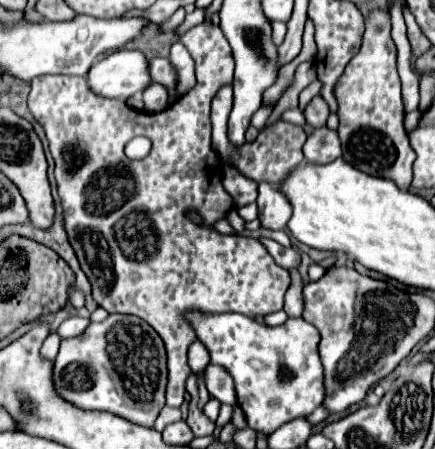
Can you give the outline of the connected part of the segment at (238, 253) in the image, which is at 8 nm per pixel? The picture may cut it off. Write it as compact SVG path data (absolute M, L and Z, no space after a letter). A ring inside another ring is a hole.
M200 25L200 67L196 67L196 85L156 115L132 109L120 99L96 97L86 87L84 77L42 75L32 81L28 95L28 109L44 127L50 153L56 161L54 175L64 205L68 239L80 259L82 271L92 283L94 301L108 313L130 313L144 319L166 343L168 407L182 405L186 379L192 375L188 367L188 347L196 341L196 333L188 319L184 319L188 311L240 313L252 319L266 317L282 309L284 293L290 287L290 273L274 263L268 249L258 239L220 235L214 227L216 221L226 219L236 207L222 185L222 159L216 155L210 139L210 103L224 83L232 85L232 79L234 59L220 27ZM138 135L148 137L152 149L144 159L132 161L124 155L124 147ZM194 210L202 218L200 225L188 215Z

